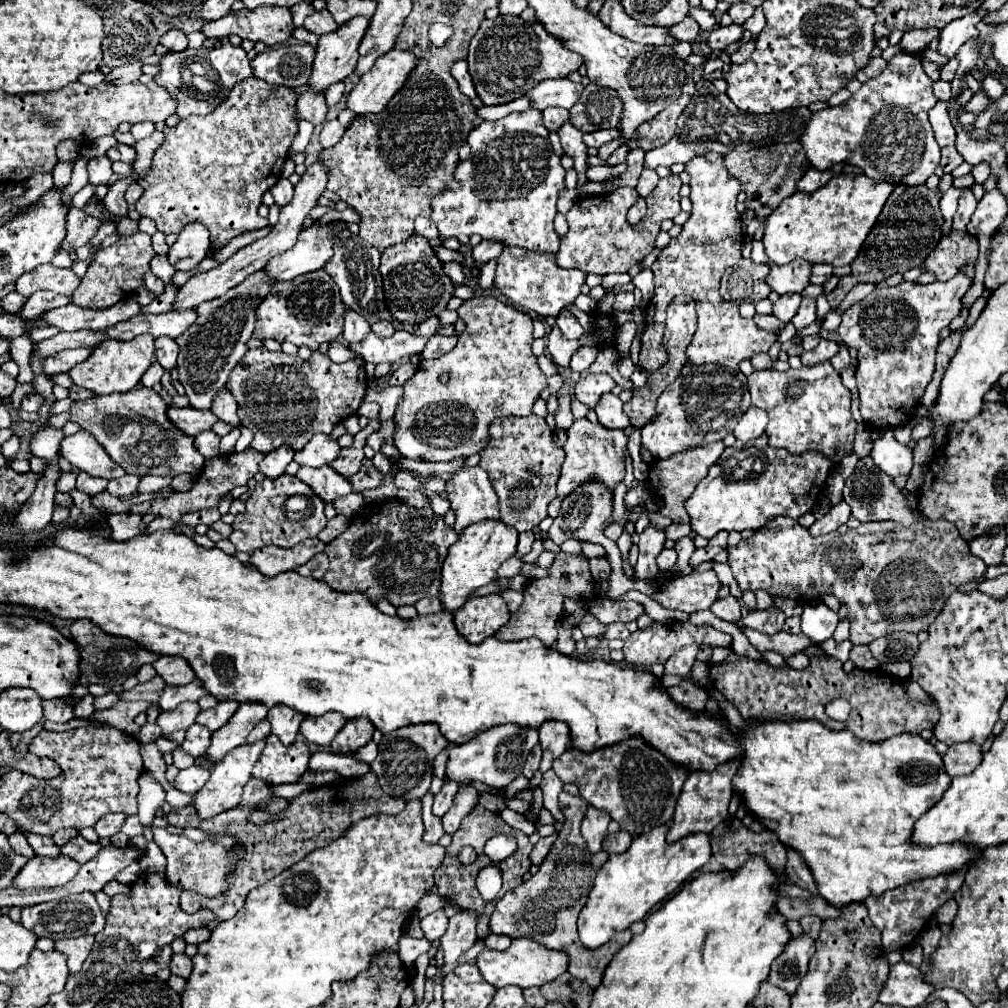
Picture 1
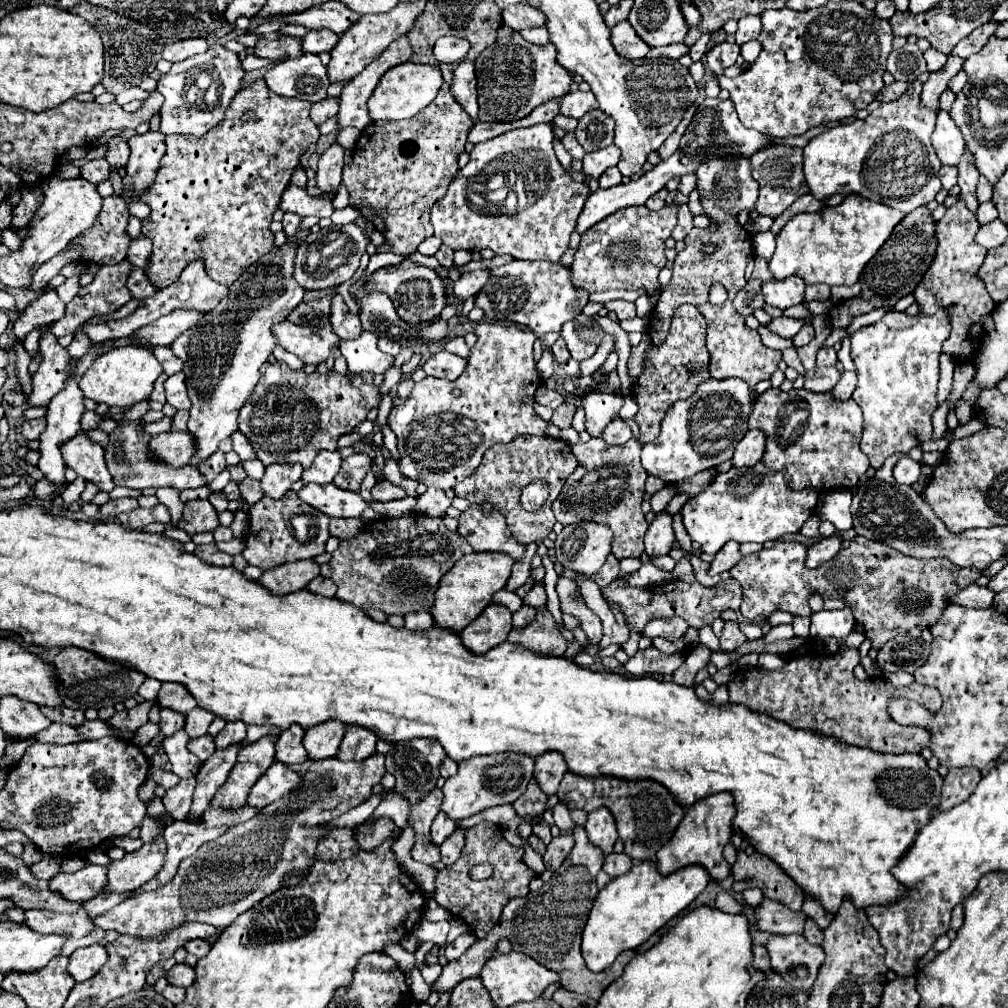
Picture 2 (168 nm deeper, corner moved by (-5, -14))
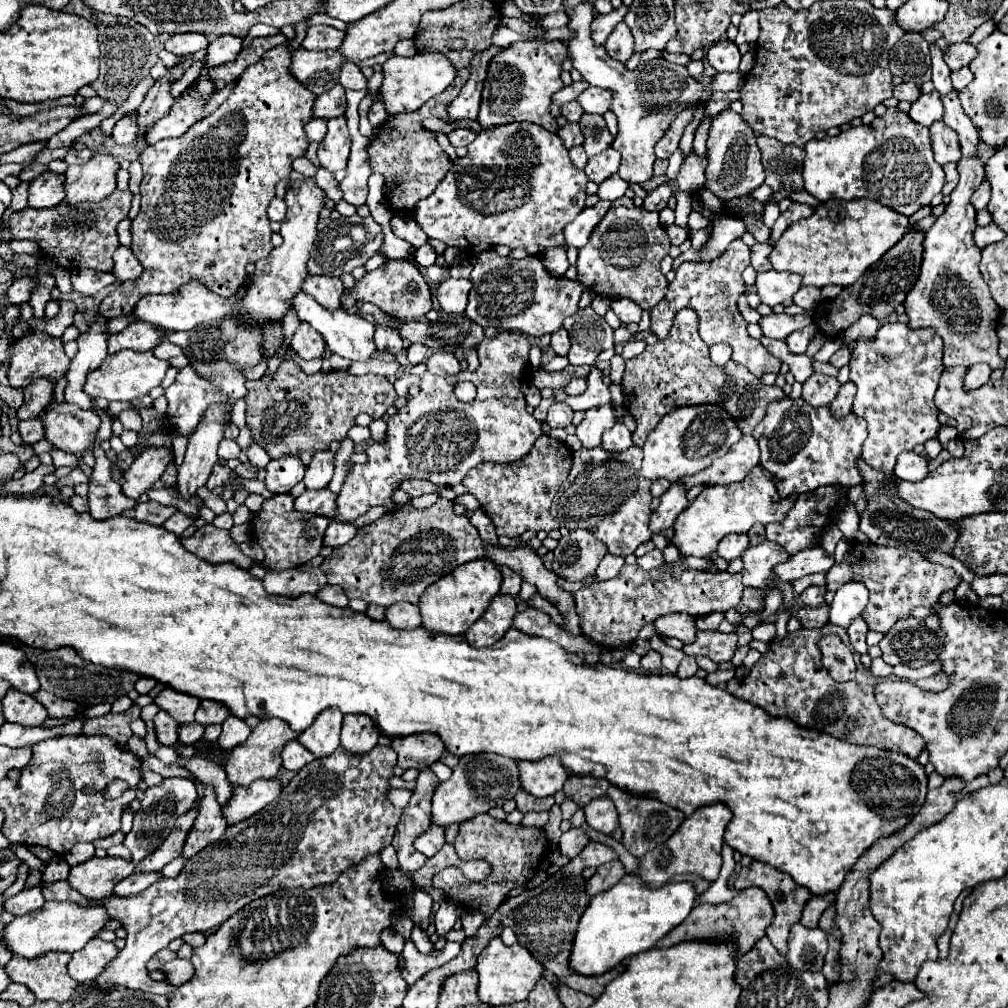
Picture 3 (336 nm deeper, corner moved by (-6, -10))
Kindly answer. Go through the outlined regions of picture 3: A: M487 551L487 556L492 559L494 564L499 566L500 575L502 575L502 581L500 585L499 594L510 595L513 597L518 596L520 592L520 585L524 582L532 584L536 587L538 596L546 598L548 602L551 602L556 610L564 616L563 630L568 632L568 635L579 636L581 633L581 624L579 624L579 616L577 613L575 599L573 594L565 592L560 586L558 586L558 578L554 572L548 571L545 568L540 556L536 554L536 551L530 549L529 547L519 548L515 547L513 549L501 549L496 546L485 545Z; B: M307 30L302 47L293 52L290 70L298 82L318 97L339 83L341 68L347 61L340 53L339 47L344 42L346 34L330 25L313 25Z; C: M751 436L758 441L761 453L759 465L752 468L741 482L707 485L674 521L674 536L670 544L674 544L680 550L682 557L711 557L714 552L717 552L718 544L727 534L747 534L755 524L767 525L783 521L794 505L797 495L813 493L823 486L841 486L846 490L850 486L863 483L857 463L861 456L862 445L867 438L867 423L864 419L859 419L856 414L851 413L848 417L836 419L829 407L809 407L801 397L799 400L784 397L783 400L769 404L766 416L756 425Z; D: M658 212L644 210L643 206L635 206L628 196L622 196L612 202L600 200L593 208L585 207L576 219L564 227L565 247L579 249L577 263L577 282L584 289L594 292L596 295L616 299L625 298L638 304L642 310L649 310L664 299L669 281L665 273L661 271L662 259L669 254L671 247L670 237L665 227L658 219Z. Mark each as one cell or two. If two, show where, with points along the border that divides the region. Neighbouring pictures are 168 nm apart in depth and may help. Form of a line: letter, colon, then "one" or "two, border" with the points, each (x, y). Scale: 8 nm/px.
A: two, border (499, 567), (501, 565), (509, 567), (523, 580)
B: two, border (300, 47), (315, 51), (338, 49)
C: two, border (759, 466), (772, 477), (775, 489), (783, 497), (792, 494), (796, 495)
D: two, border (611, 202), (600, 221), (593, 228), (589, 240), (579, 249)

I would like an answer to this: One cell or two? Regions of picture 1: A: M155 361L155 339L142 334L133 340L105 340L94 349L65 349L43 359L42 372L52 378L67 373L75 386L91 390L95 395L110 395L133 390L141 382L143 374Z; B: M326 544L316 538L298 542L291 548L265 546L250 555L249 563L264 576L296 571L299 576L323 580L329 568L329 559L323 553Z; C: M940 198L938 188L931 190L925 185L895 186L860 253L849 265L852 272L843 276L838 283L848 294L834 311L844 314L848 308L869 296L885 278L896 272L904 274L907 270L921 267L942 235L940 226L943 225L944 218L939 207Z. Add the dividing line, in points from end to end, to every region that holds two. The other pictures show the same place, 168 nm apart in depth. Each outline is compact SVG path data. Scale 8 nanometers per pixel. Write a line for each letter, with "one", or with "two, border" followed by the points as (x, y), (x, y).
A: two, border (92, 349), (82, 361), (76, 363), (66, 372)
B: two, border (322, 553), (314, 554), (294, 570)
C: two, border (876, 285), (862, 282), (854, 285), (847, 292)

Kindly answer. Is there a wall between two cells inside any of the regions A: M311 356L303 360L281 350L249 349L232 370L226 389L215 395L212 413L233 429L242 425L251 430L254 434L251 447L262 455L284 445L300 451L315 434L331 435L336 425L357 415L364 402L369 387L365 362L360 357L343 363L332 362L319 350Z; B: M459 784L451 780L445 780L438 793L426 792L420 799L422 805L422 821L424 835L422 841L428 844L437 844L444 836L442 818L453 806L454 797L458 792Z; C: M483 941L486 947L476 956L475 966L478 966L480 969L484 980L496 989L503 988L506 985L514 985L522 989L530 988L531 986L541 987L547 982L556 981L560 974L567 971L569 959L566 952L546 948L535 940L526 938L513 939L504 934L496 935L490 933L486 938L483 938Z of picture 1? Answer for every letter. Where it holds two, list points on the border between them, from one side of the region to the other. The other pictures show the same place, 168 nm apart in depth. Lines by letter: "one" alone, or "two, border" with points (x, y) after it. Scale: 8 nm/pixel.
A: two, border (226, 389), (235, 400), (236, 415), (241, 424)
B: two, border (434, 794), (432, 796), (431, 810), (441, 819)
C: two, border (512, 938), (509, 945), (501, 950), (486, 947)

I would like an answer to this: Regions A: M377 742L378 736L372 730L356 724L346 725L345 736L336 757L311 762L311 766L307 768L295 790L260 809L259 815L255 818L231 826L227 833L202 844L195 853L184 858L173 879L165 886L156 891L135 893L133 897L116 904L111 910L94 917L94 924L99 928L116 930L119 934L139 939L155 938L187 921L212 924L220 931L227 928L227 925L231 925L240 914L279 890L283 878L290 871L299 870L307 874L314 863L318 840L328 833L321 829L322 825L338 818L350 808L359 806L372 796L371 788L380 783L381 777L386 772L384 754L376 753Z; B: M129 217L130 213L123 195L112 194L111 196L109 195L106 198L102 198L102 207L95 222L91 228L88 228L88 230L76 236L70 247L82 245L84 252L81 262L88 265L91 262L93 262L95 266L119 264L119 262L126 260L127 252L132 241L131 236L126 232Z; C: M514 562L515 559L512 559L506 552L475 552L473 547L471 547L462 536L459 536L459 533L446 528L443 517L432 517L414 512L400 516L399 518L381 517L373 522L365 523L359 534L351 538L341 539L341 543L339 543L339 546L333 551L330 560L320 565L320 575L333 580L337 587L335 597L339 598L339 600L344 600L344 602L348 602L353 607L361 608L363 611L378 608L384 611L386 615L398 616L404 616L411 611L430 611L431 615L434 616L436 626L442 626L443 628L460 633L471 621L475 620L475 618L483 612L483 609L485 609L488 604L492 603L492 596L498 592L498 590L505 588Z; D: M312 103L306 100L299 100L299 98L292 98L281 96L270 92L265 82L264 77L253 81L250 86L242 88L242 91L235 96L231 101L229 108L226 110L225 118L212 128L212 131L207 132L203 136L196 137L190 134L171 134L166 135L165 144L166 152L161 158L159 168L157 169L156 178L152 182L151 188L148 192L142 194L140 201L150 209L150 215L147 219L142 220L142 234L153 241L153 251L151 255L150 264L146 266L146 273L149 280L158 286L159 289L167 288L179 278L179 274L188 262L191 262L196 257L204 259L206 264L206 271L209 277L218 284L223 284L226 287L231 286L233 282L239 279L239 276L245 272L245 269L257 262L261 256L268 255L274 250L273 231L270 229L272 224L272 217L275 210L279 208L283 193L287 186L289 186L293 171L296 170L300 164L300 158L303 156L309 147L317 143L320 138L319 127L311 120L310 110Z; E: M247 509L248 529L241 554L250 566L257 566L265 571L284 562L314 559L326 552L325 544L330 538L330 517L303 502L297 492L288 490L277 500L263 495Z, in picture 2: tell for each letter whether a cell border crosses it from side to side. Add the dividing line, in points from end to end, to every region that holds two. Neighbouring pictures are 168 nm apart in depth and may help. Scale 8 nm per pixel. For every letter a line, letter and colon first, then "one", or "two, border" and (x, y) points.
A: two, border (376, 753), (360, 761), (353, 762), (343, 761), (336, 756)
B: one
C: two, border (474, 551), (465, 553), (438, 581), (430, 610)
D: one
E: one

